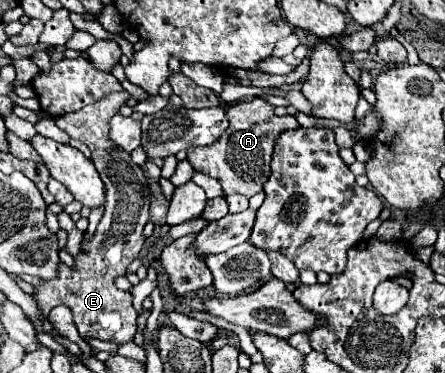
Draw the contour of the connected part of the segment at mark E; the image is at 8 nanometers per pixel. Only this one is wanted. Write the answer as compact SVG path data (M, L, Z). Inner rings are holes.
M118 91L102 97L100 101L84 107L82 111L62 115L56 119L56 125L66 131L72 139L82 141L92 151L92 163L96 171L100 173L104 187L106 187L106 203L104 203L104 215L94 231L94 235L80 245L80 253L74 257L74 269L68 269L64 263L60 263L60 273L46 281L36 277L26 277L36 287L36 301L44 315L48 315L56 305L66 305L72 309L74 323L78 327L78 333L84 339L102 339L112 341L116 345L128 343L136 335L136 319L138 313L132 307L132 295L126 291L120 291L114 285L114 279L118 275L126 275L128 265L138 257L142 245L144 245L144 225L148 223L148 207L150 207L150 189L148 179L136 163L132 163L130 153L122 151L120 147L114 147L114 143L108 139L110 135L110 119L112 115L118 115L120 107L130 99L128 91Z

